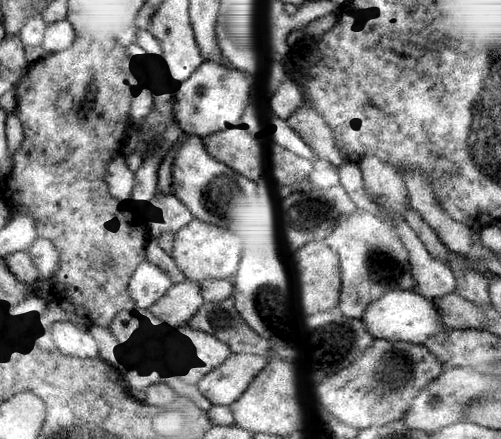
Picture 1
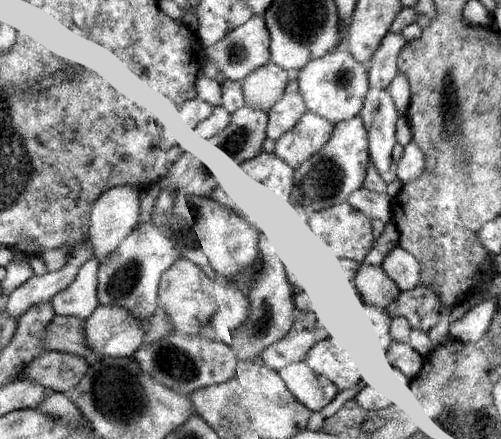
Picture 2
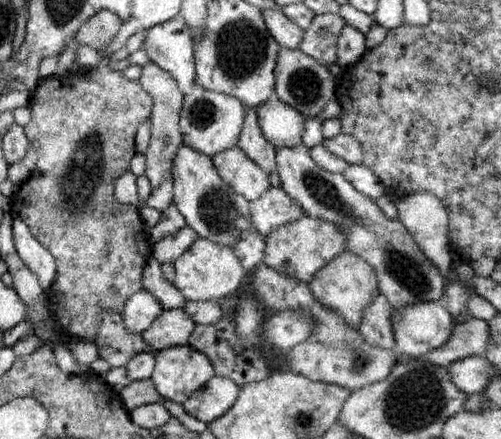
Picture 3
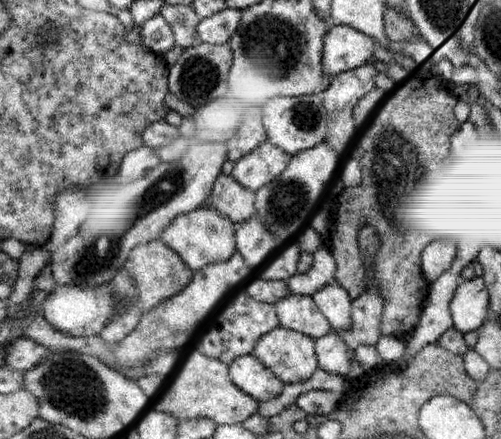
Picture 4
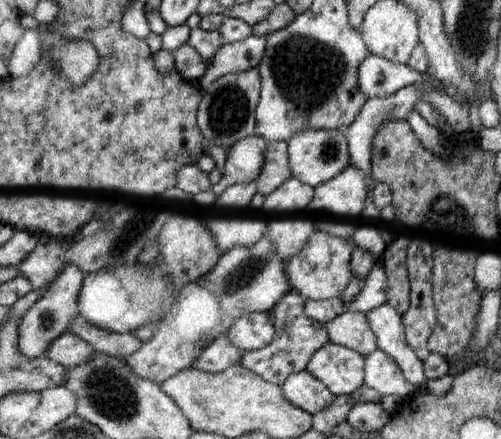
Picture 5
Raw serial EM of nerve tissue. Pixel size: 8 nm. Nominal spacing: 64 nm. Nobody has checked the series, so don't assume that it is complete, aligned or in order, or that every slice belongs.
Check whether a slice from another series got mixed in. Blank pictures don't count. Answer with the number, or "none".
none

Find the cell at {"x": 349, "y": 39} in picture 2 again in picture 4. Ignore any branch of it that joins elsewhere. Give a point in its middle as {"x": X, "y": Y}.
{"x": 346, "y": 48}

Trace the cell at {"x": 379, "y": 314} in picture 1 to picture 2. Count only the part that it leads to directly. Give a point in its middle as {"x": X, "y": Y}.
{"x": 112, "y": 332}

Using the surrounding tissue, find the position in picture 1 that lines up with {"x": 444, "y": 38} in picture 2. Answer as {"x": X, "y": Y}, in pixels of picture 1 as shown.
{"x": 98, "y": 64}

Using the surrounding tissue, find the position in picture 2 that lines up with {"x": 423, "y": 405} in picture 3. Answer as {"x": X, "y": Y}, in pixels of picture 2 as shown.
{"x": 116, "y": 403}

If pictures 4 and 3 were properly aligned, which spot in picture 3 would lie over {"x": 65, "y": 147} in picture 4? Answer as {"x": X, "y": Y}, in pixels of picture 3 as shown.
{"x": 433, "y": 165}

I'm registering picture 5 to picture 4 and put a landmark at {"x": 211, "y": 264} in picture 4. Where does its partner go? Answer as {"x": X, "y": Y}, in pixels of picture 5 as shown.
{"x": 237, "y": 251}

